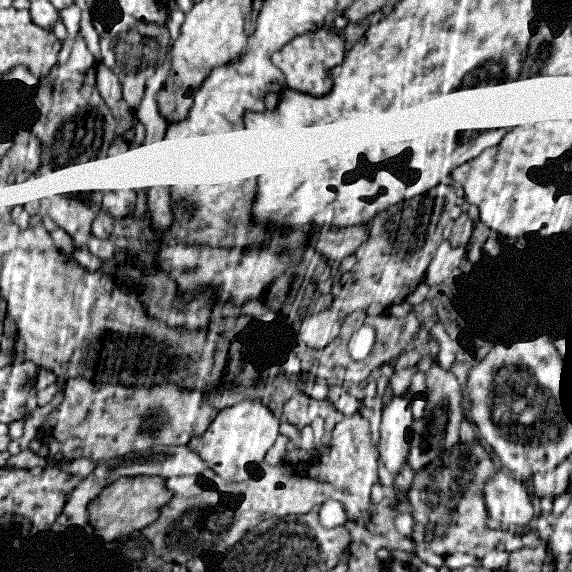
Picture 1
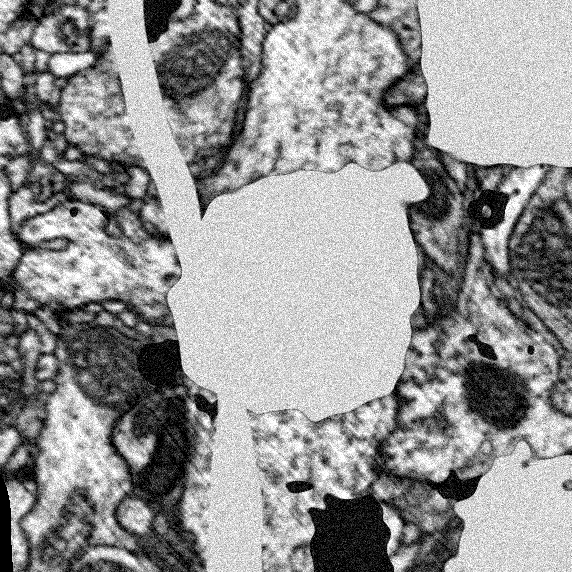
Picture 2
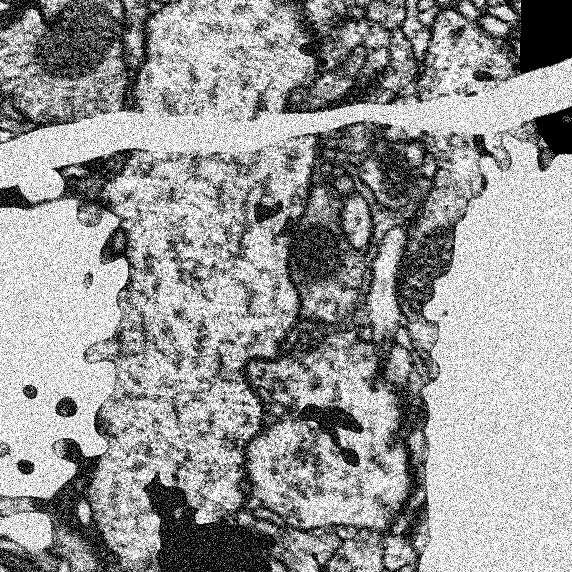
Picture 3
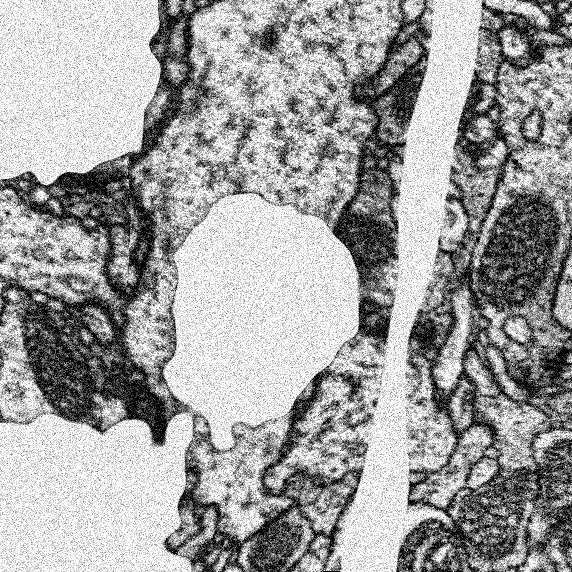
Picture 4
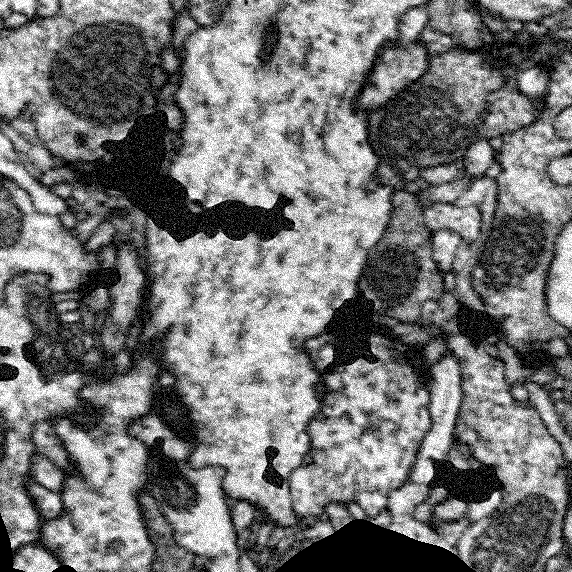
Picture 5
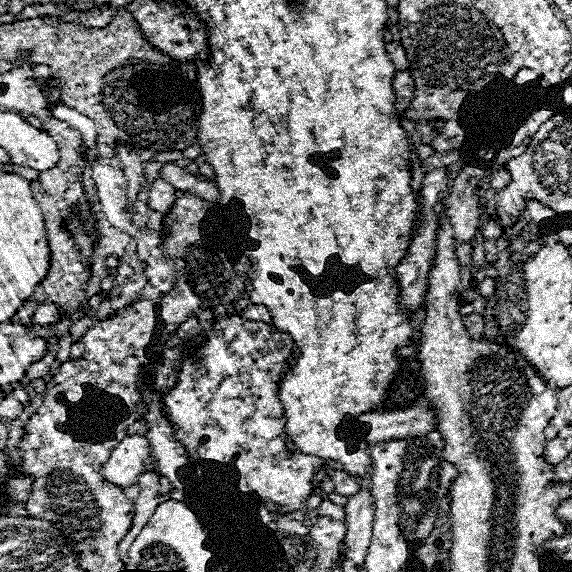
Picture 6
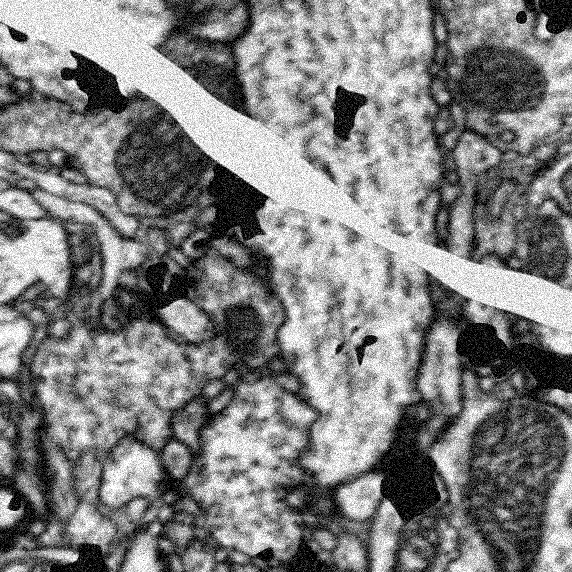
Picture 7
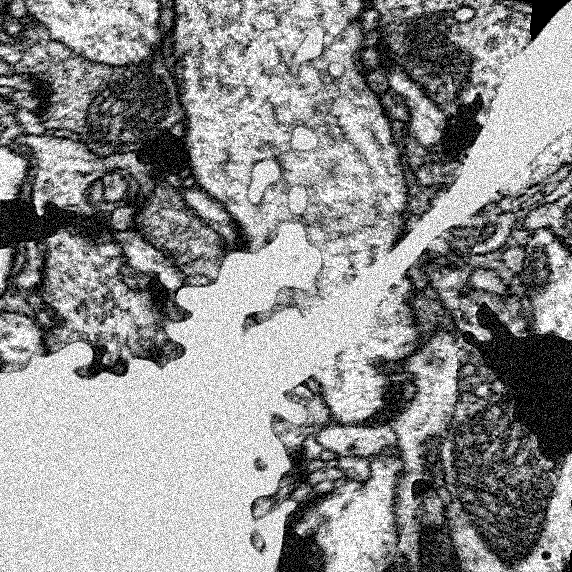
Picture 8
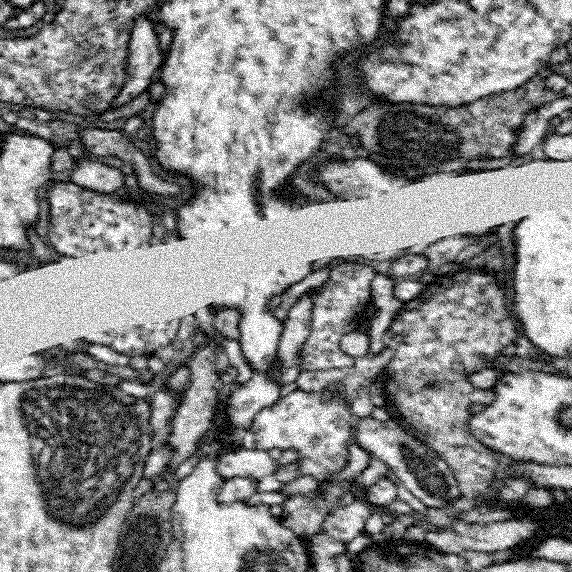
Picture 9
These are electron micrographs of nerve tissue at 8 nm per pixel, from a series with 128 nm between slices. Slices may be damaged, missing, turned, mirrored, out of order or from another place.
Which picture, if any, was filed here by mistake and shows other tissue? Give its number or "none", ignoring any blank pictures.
1

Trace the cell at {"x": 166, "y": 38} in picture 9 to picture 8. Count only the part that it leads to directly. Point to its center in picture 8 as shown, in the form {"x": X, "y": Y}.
{"x": 368, "y": 20}

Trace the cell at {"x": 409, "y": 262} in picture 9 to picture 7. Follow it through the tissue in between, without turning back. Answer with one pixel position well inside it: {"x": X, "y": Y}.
{"x": 155, "y": 236}

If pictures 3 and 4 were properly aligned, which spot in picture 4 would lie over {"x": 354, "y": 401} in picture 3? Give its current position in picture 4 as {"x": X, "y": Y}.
{"x": 427, "y": 377}

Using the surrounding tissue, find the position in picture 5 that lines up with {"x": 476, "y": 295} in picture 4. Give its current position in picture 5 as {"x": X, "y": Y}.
{"x": 472, "y": 295}

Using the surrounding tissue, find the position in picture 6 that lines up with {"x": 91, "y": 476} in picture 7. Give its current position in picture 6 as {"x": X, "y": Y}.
{"x": 105, "y": 452}

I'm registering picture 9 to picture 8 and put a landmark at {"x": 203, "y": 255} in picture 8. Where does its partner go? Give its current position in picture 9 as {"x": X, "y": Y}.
{"x": 329, "y": 323}

